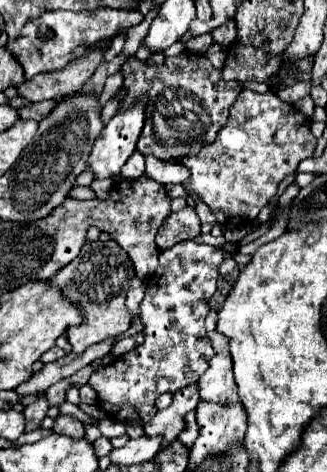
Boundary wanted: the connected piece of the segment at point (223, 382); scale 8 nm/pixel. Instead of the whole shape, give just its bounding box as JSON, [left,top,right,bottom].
[199,330,239,404]

